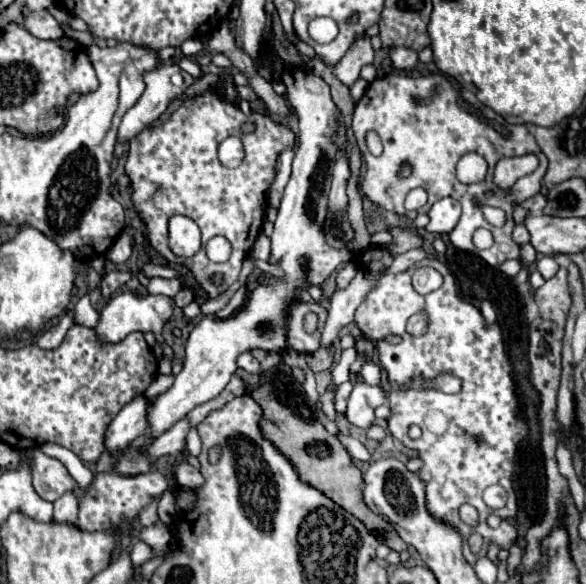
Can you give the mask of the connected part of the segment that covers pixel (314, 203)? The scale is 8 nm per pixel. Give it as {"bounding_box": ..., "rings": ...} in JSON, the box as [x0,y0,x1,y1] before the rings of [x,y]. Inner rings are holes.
{"bounding_box":[146,69,350,439],"rings":[[[288,69],[282,75],[282,81],[288,87],[286,99],[292,105],[292,109],[296,111],[298,123],[300,123],[300,133],[298,133],[298,149],[294,155],[294,163],[292,163],[292,175],[290,181],[284,189],[284,197],[278,209],[278,217],[274,223],[274,233],[272,233],[272,259],[270,263],[278,263],[286,277],[284,279],[270,279],[268,283],[260,283],[254,291],[250,291],[246,303],[242,309],[236,311],[236,315],[228,317],[228,319],[214,319],[214,317],[202,317],[202,321],[194,327],[194,331],[190,333],[190,339],[186,343],[186,359],[184,359],[184,367],[182,371],[176,375],[174,385],[164,391],[162,395],[158,395],[154,401],[150,401],[148,409],[146,409],[146,421],[148,421],[148,431],[150,437],[156,439],[162,433],[166,433],[174,423],[178,423],[180,419],[184,419],[196,405],[202,405],[214,397],[218,397],[224,387],[230,383],[230,379],[236,373],[236,359],[240,353],[268,345],[268,351],[272,349],[272,343],[268,339],[274,339],[274,351],[282,351],[286,347],[286,331],[284,331],[284,307],[288,305],[288,301],[296,299],[296,297],[306,297],[306,285],[322,285],[330,273],[342,263],[350,259],[348,251],[332,251],[332,247],[328,247],[328,243],[324,243],[324,233],[320,231],[320,223],[324,223],[326,217],[326,209],[328,209],[328,191],[330,191],[330,181],[332,181],[332,163],[334,163],[334,155],[336,155],[336,145],[328,141],[328,135],[334,131],[334,121],[338,115],[338,109],[330,97],[330,87],[328,83],[314,75],[308,69]]]}

